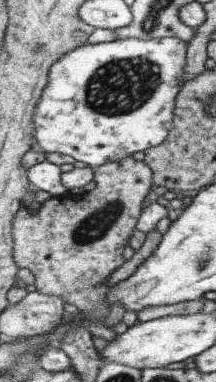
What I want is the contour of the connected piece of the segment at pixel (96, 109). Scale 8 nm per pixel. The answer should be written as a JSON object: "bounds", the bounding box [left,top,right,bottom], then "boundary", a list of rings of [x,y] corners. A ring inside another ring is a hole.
{"bounds":[33,37,187,167],"boundary":[[[176,37],[115,39],[110,42],[96,44],[86,43],[80,47],[76,47],[72,51],[68,51],[50,68],[47,86],[43,90],[38,102],[36,114],[33,119],[35,124],[35,142],[38,145],[38,149],[45,153],[56,152],[70,155],[75,160],[80,160],[80,162],[84,162],[91,167],[96,167],[108,164],[108,162],[122,160],[122,158],[132,157],[136,152],[144,152],[147,149],[163,144],[172,131],[172,122],[175,119],[176,98],[185,82],[183,79],[185,78],[186,54],[187,42]]]}

